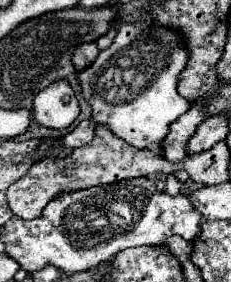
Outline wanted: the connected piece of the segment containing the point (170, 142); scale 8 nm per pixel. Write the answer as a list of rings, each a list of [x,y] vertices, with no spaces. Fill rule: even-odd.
[[[204,101],[192,105],[192,109],[188,113],[184,113],[182,117],[178,117],[178,121],[174,125],[170,125],[170,133],[164,139],[164,157],[168,161],[182,161],[186,151],[186,143],[188,137],[198,129],[198,125],[206,119],[206,111],[204,111]]]

